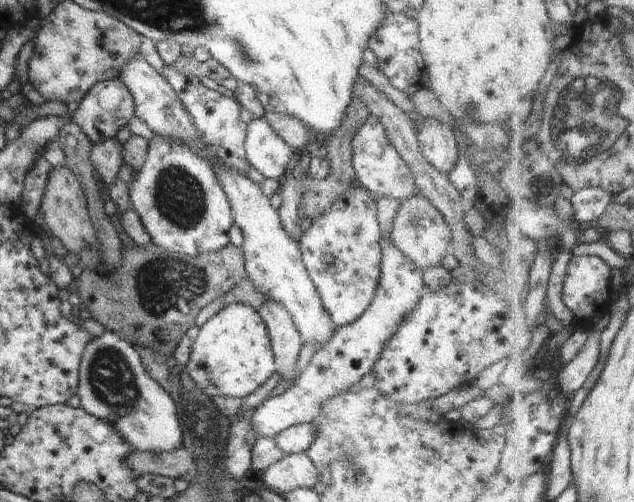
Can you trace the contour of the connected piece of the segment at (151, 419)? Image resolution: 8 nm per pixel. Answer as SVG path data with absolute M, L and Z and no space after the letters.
M106 331L97 338L92 338L83 351L79 363L79 384L77 394L80 395L81 408L118 428L122 439L141 452L171 452L183 447L182 427L178 421L178 407L175 395L171 390L163 388L155 379L152 379L143 366L139 351L132 343L122 339L114 332Z

